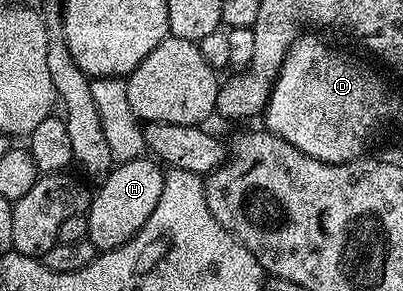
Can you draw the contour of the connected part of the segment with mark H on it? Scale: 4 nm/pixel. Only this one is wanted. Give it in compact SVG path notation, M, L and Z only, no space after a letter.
M157 159L126 160L111 168L93 193L86 217L86 234L98 250L107 252L127 244L148 222L166 185L166 172Z

